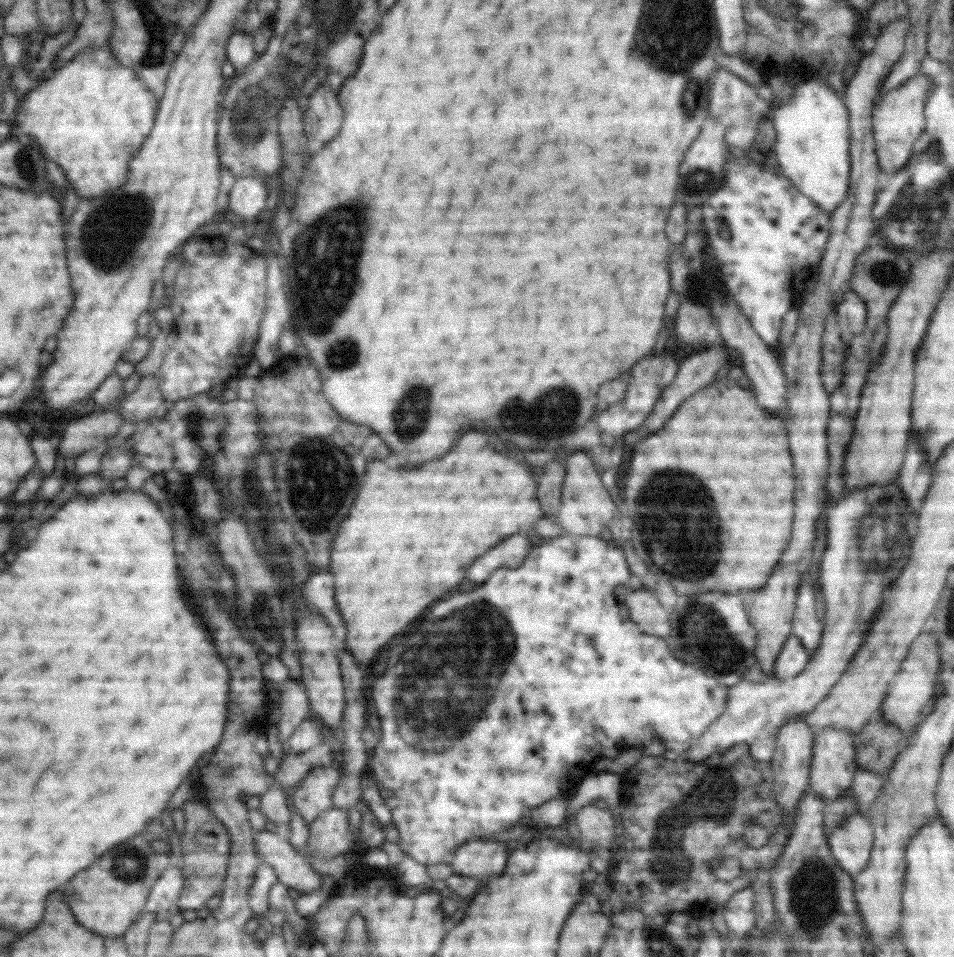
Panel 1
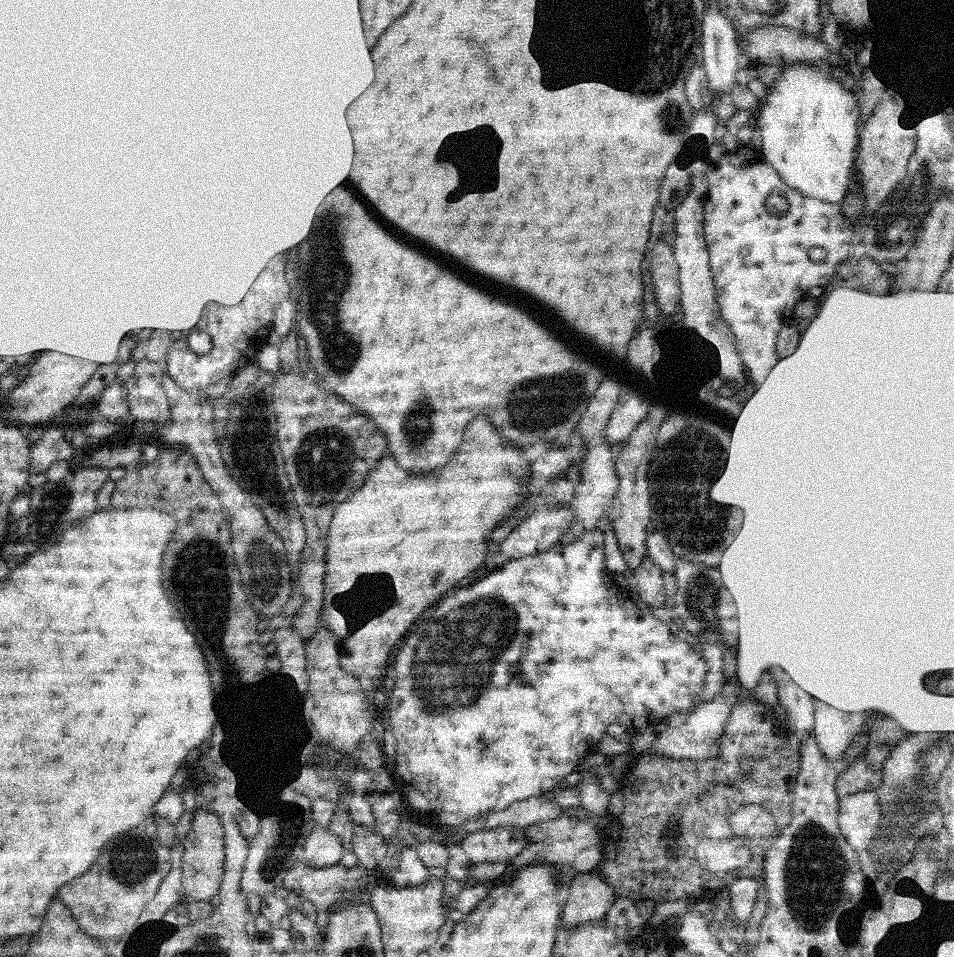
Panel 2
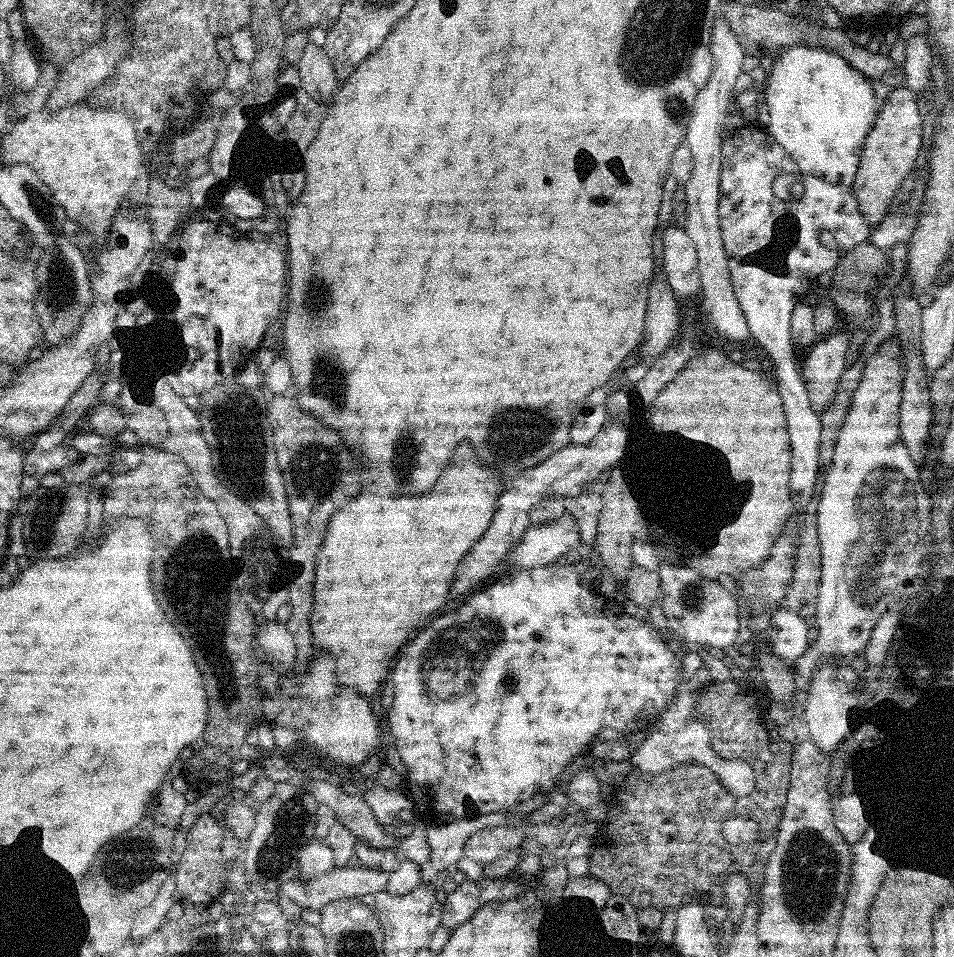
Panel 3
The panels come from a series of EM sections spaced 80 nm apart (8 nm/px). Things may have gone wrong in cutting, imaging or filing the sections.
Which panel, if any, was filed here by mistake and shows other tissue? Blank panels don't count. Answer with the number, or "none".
none

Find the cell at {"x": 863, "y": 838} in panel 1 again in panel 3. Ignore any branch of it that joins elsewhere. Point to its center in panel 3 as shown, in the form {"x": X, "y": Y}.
{"x": 853, "y": 814}

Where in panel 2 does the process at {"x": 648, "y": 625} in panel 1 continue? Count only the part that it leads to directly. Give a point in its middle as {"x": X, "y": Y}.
{"x": 649, "y": 577}

